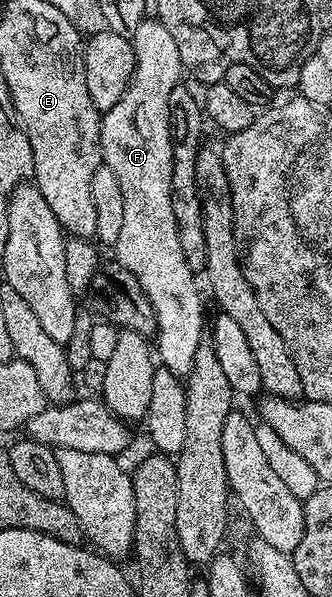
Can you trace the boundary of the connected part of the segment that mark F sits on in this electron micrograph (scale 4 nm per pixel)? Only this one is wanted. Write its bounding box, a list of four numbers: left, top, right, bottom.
[101,17,205,376]

